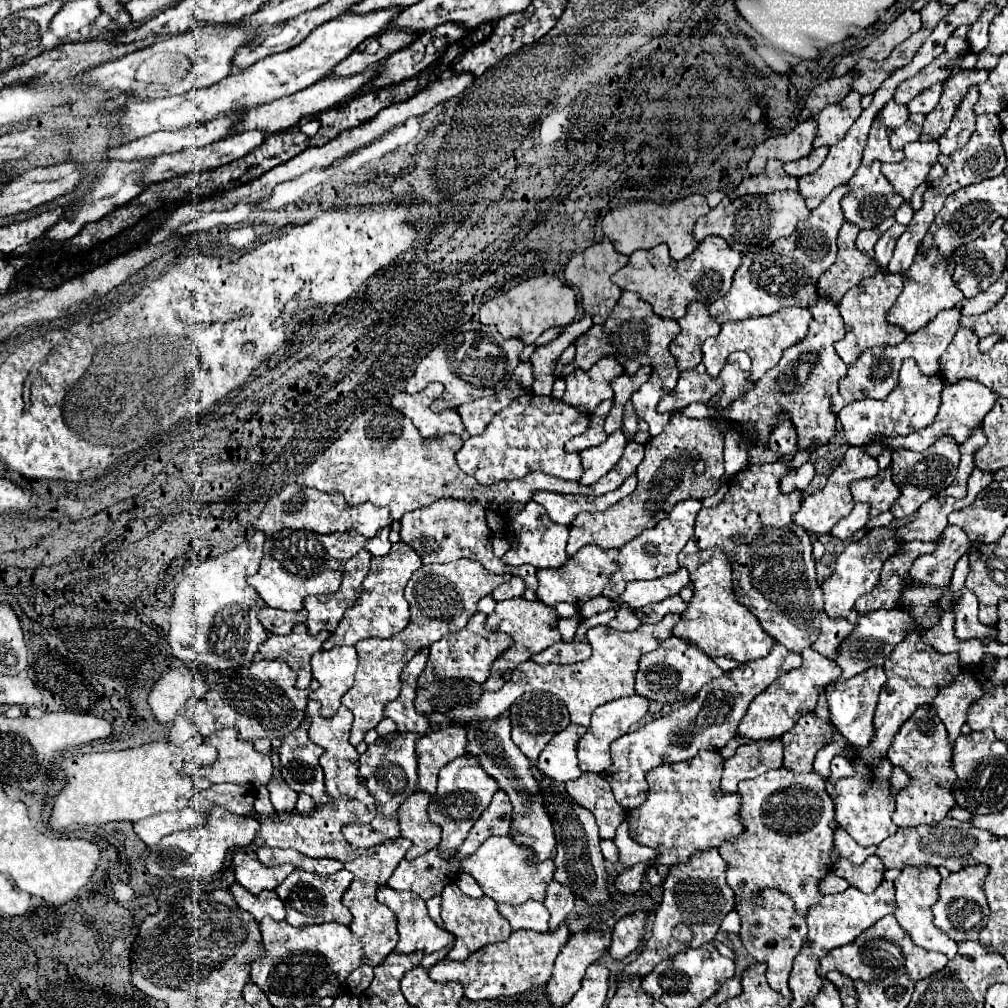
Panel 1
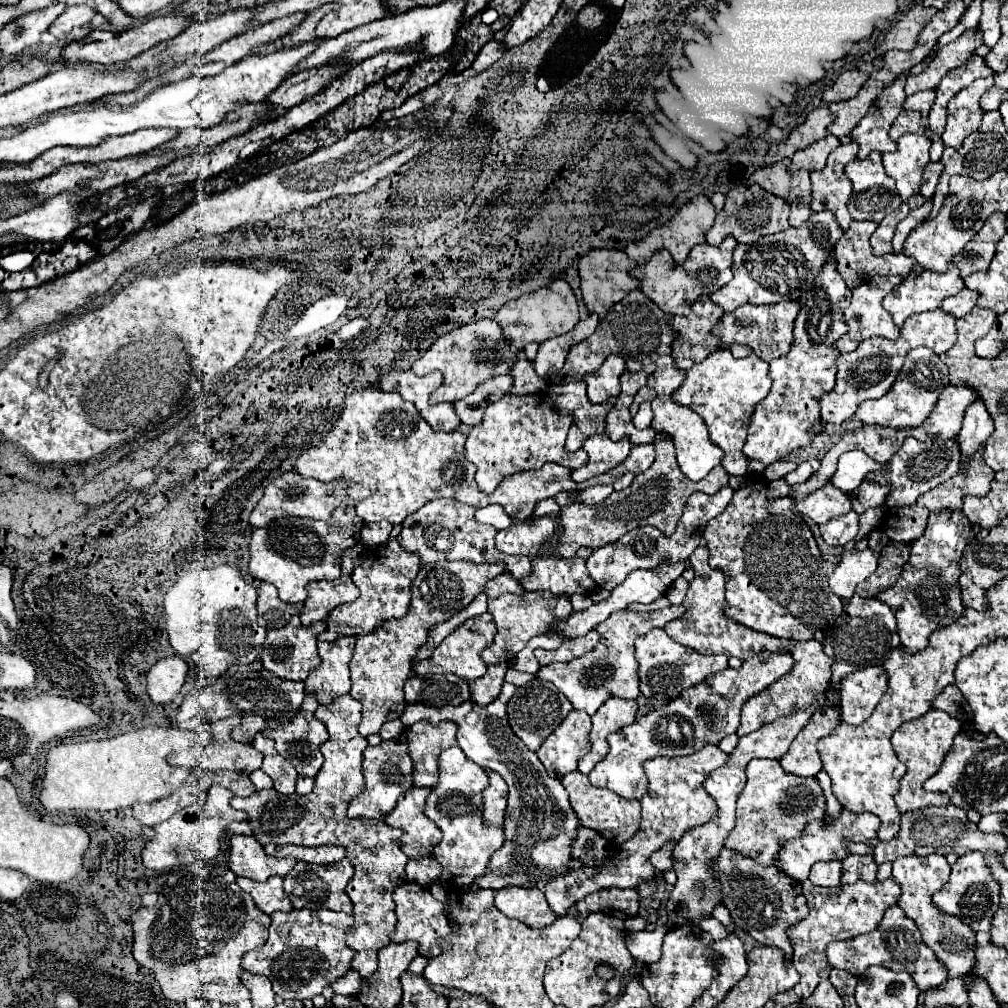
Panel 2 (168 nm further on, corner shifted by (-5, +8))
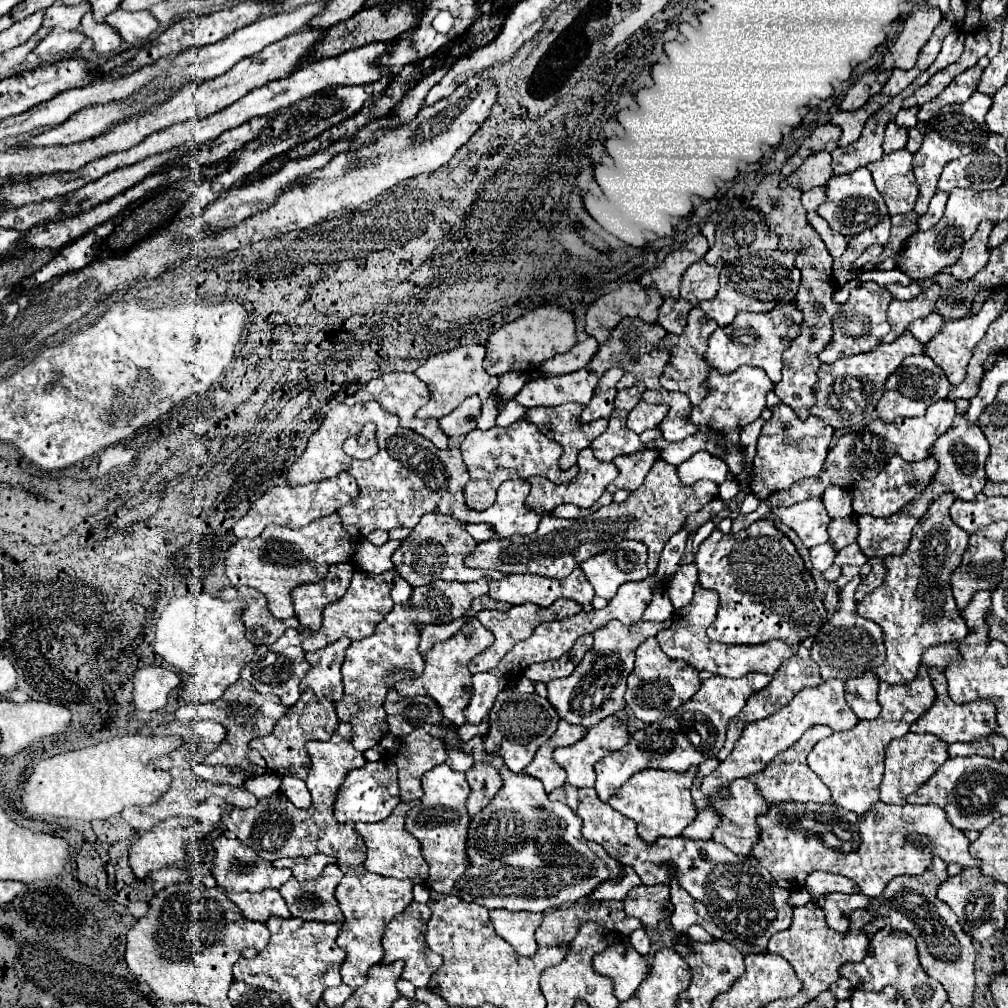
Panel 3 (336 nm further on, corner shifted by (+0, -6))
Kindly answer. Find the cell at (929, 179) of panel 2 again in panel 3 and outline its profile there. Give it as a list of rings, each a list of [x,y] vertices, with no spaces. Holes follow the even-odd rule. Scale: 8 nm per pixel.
[[[974,92],[968,98],[968,102],[948,104],[928,122],[924,144],[914,154],[914,174],[916,174],[916,180],[918,180],[918,188],[920,188],[920,194],[918,194],[918,200],[916,200],[916,206],[914,206],[916,214],[924,214],[928,210],[928,202],[936,194],[936,182],[940,178],[944,164],[948,164],[950,160],[962,158],[962,156],[974,152],[974,150],[978,150],[984,144],[984,140],[990,134],[988,126],[984,122],[984,116],[990,110],[990,106],[992,106],[990,96]]]

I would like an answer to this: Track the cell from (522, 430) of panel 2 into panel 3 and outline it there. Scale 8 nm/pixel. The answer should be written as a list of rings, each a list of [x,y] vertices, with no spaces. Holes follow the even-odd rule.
[[[516,420],[508,428],[494,426],[490,430],[478,430],[474,428],[460,446],[464,464],[470,472],[470,482],[464,488],[466,504],[472,510],[486,510],[496,500],[496,490],[506,480],[516,478],[530,478],[530,476],[544,476],[550,482],[564,484],[570,482],[578,474],[578,466],[572,466],[570,470],[562,470],[558,466],[558,460],[562,456],[562,446],[554,440],[546,438],[532,422]]]

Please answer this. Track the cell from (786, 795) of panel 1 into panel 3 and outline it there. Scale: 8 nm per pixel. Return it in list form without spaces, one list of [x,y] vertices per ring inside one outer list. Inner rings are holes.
[[[738,778],[732,782],[732,796],[726,800],[720,800],[716,804],[720,816],[722,816],[722,824],[720,828],[714,832],[714,840],[718,844],[724,844],[726,848],[730,848],[732,852],[740,854],[740,856],[752,856],[752,846],[760,840],[760,828],[756,818],[764,812],[768,812],[768,800],[764,800],[764,796],[760,796],[760,790],[756,788],[756,784],[752,784],[750,778]]]

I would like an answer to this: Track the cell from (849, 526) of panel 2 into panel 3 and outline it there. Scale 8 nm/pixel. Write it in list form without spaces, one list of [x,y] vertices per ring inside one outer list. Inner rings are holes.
[[[826,542],[826,544],[820,544],[816,548],[810,550],[810,560],[812,560],[812,566],[820,572],[824,572],[826,568],[830,568],[834,564],[834,558],[836,558],[836,550],[834,550],[834,544],[832,542]]]

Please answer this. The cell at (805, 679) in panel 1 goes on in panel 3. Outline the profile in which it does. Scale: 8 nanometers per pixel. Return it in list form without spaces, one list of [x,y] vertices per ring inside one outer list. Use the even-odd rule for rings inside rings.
[[[800,646],[798,652],[796,652],[790,660],[786,660],[786,662],[776,670],[774,680],[772,680],[766,688],[762,688],[760,692],[754,692],[754,694],[748,698],[748,704],[746,704],[746,708],[742,708],[740,716],[736,716],[736,718],[730,720],[724,748],[718,752],[716,758],[718,758],[720,762],[726,760],[726,756],[732,752],[736,740],[740,738],[740,732],[742,732],[750,722],[756,722],[756,720],[762,720],[762,718],[768,718],[768,716],[776,714],[776,712],[778,712],[780,708],[784,708],[800,690],[812,688],[812,686],[820,686],[820,682],[822,682],[822,678],[820,678],[820,674],[818,674],[818,664],[810,658],[810,650],[806,650],[804,646]]]

